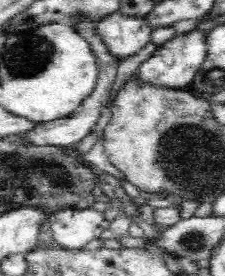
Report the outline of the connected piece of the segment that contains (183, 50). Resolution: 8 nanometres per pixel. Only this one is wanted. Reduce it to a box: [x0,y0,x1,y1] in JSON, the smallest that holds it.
[138,29,209,89]

